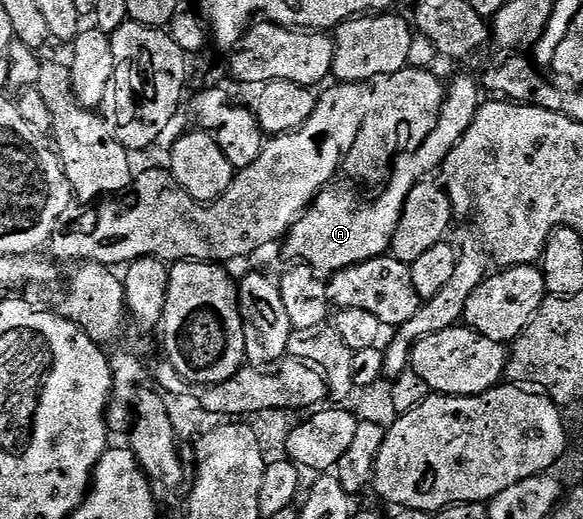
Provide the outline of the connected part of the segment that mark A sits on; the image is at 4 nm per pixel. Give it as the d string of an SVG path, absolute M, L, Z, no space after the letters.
M458 78L451 86L449 83L445 87L438 123L425 140L417 143L415 150L418 151L415 154L402 152L395 157L385 183L387 186L383 188L379 198L354 207L350 206L344 195L332 190L334 188L323 189L285 235L284 243L298 257L295 259L313 266L319 272L333 272L366 262L369 258L383 257L391 249L391 242L400 224L409 193L418 182L433 175L430 173L441 167L472 124L480 105L480 86L475 79L474 82L470 78Z

